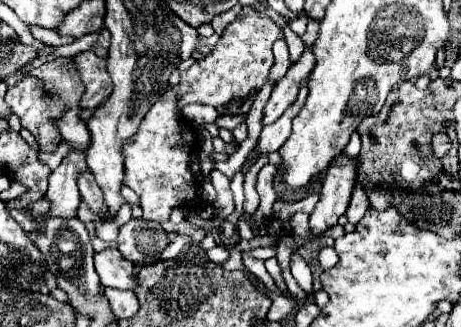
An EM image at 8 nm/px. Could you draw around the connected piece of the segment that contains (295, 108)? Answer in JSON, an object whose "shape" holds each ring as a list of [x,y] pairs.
{"shape":[[[307,85],[299,91],[297,99],[287,107],[287,111],[275,123],[263,127],[259,143],[257,143],[259,155],[261,153],[273,153],[273,151],[277,151],[277,149],[283,147],[283,143],[291,135],[291,123],[299,115],[299,109],[305,105],[305,99],[307,99]]]}

